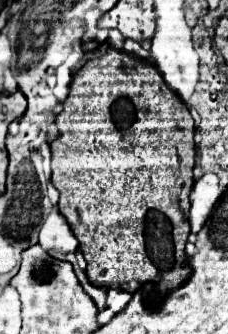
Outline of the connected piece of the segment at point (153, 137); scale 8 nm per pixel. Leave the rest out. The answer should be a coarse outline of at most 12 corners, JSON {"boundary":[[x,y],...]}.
{"boundary":[[111,45],[51,181],[93,285],[189,275],[193,117]]}

